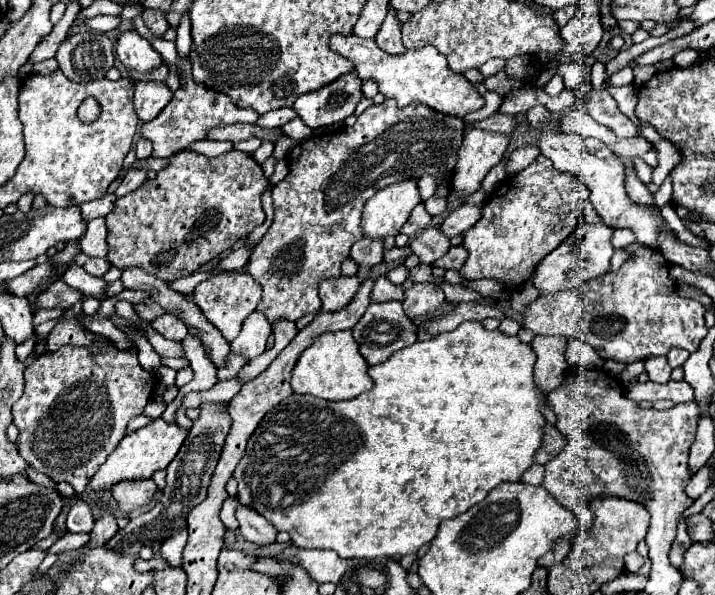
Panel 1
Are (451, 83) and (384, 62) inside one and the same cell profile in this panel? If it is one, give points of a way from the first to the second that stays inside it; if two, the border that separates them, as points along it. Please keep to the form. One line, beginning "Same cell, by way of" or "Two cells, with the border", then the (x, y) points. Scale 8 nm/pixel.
Same cell, by way of (444, 87)

